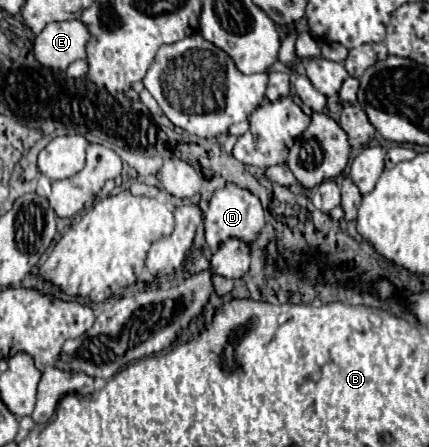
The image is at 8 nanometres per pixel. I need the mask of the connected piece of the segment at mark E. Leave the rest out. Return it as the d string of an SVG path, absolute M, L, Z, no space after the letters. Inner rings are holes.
M80 20L50 22L34 40L36 60L52 70L66 70L74 60L84 58L88 30Z

